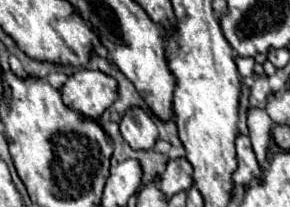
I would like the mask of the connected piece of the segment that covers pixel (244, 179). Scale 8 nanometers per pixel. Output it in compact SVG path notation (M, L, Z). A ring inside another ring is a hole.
M246 135L236 137L236 159L238 159L238 169L232 173L234 183L236 185L250 185L252 181L256 181L262 171L258 167L256 157L254 157L250 137L246 137Z

